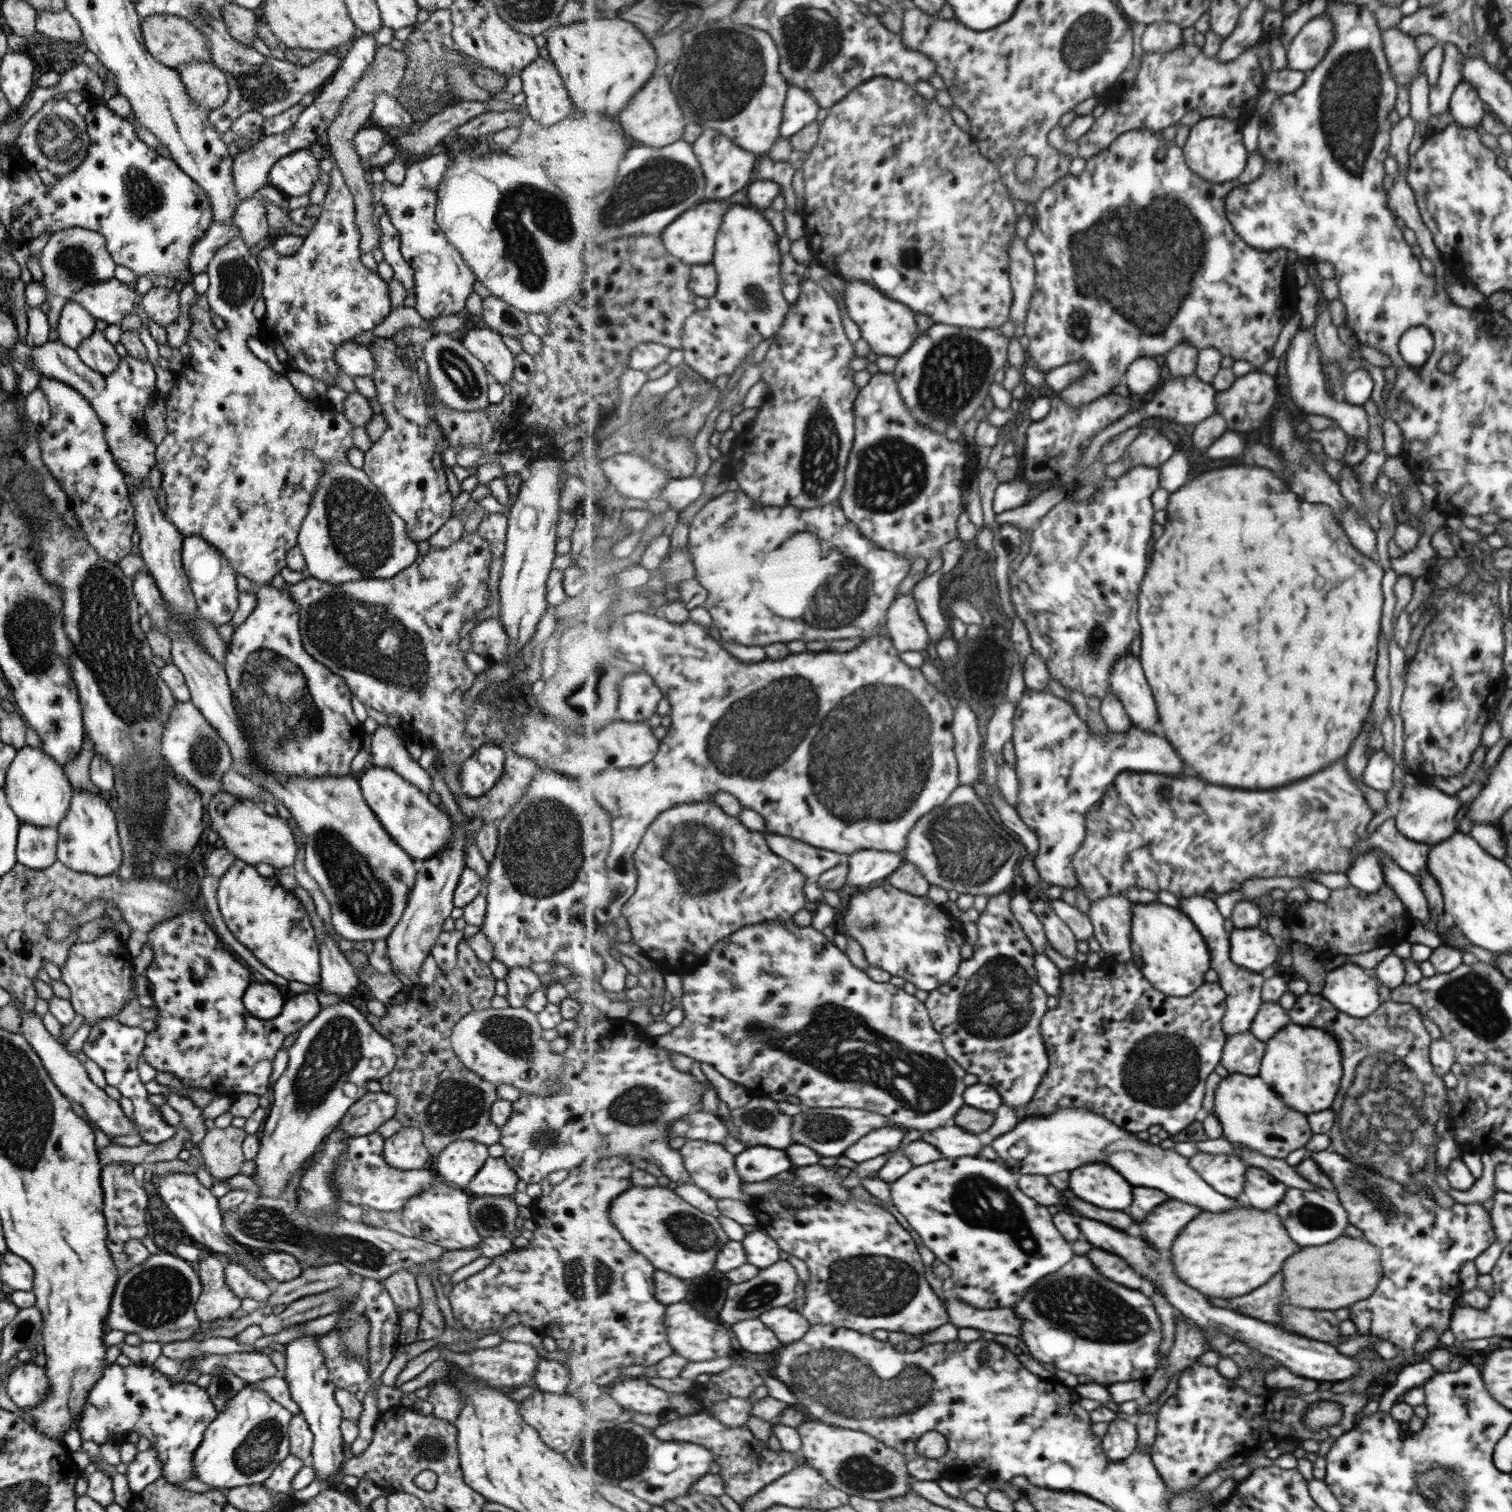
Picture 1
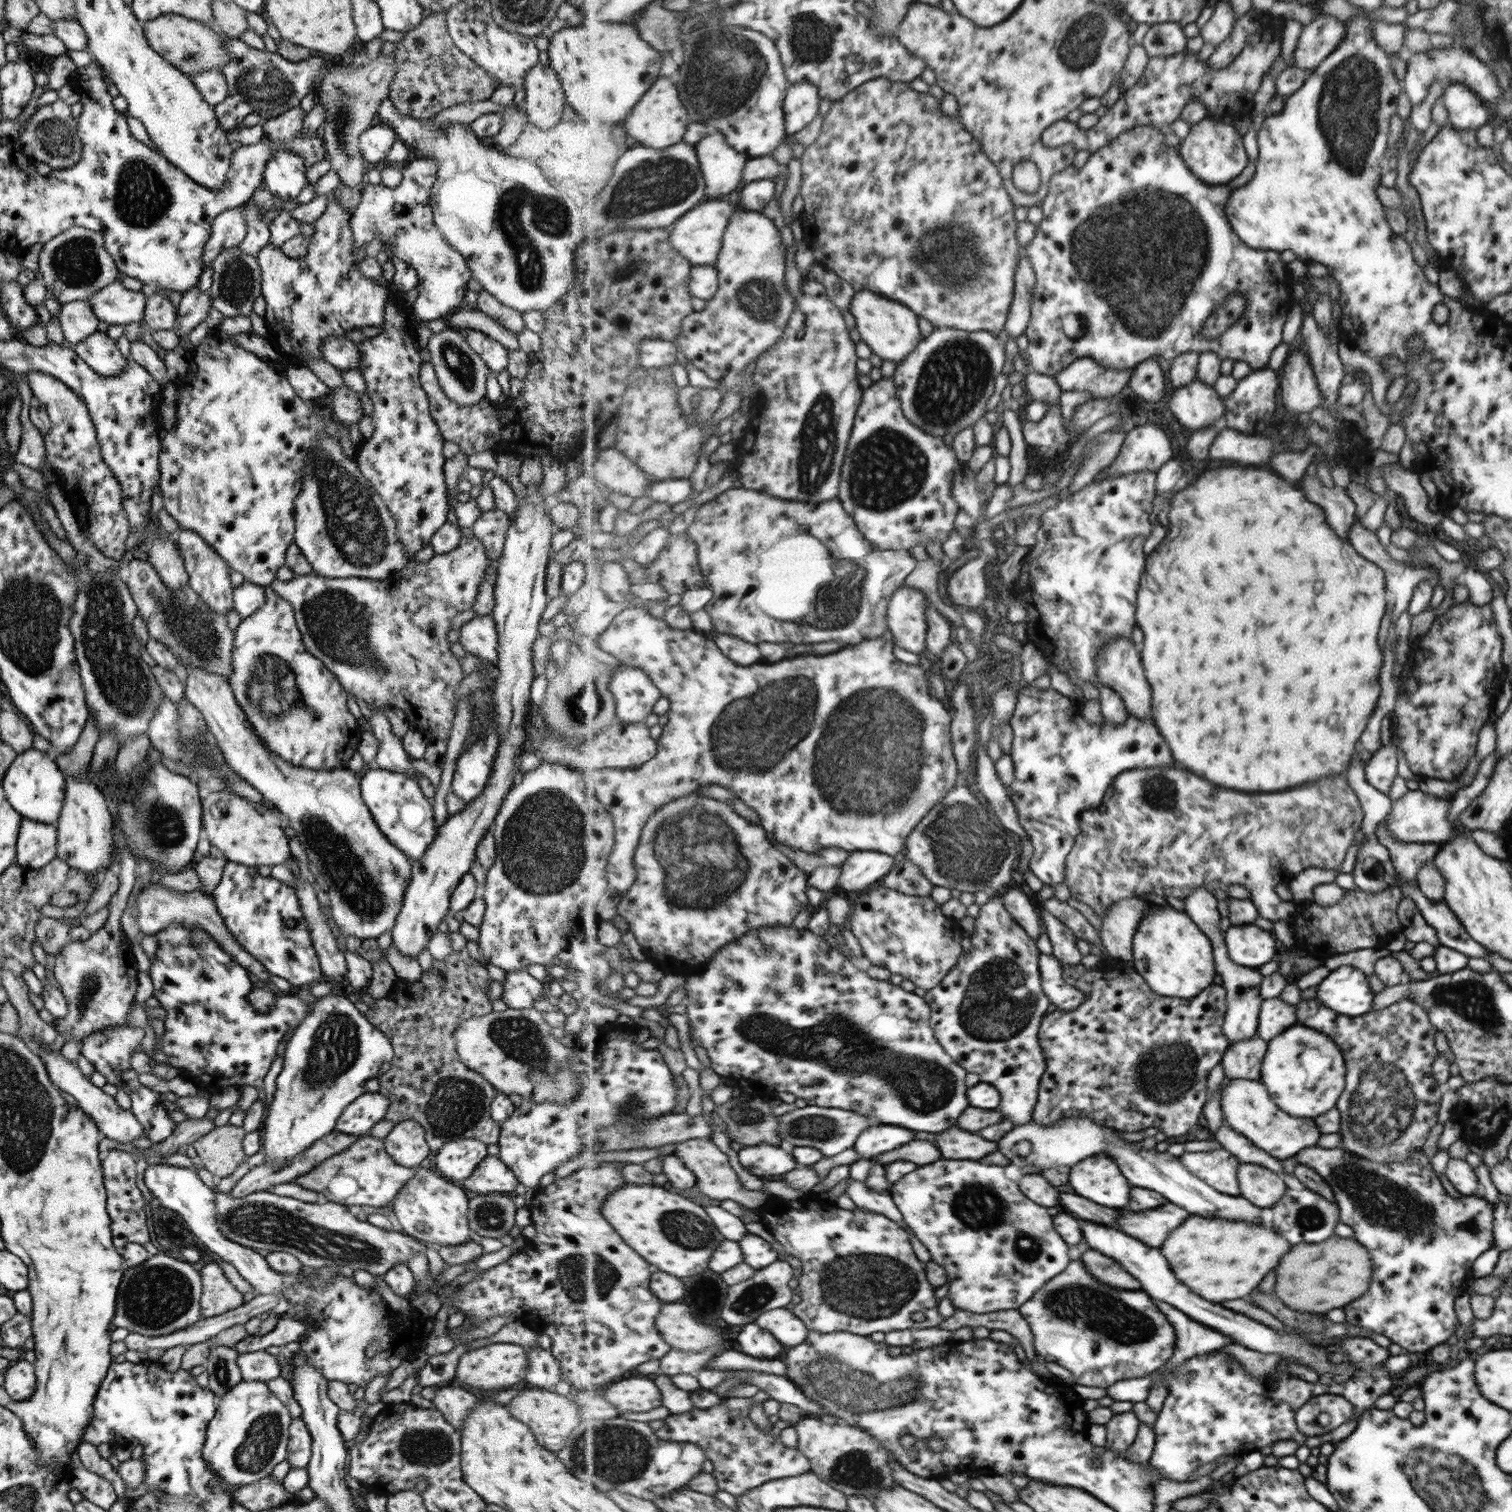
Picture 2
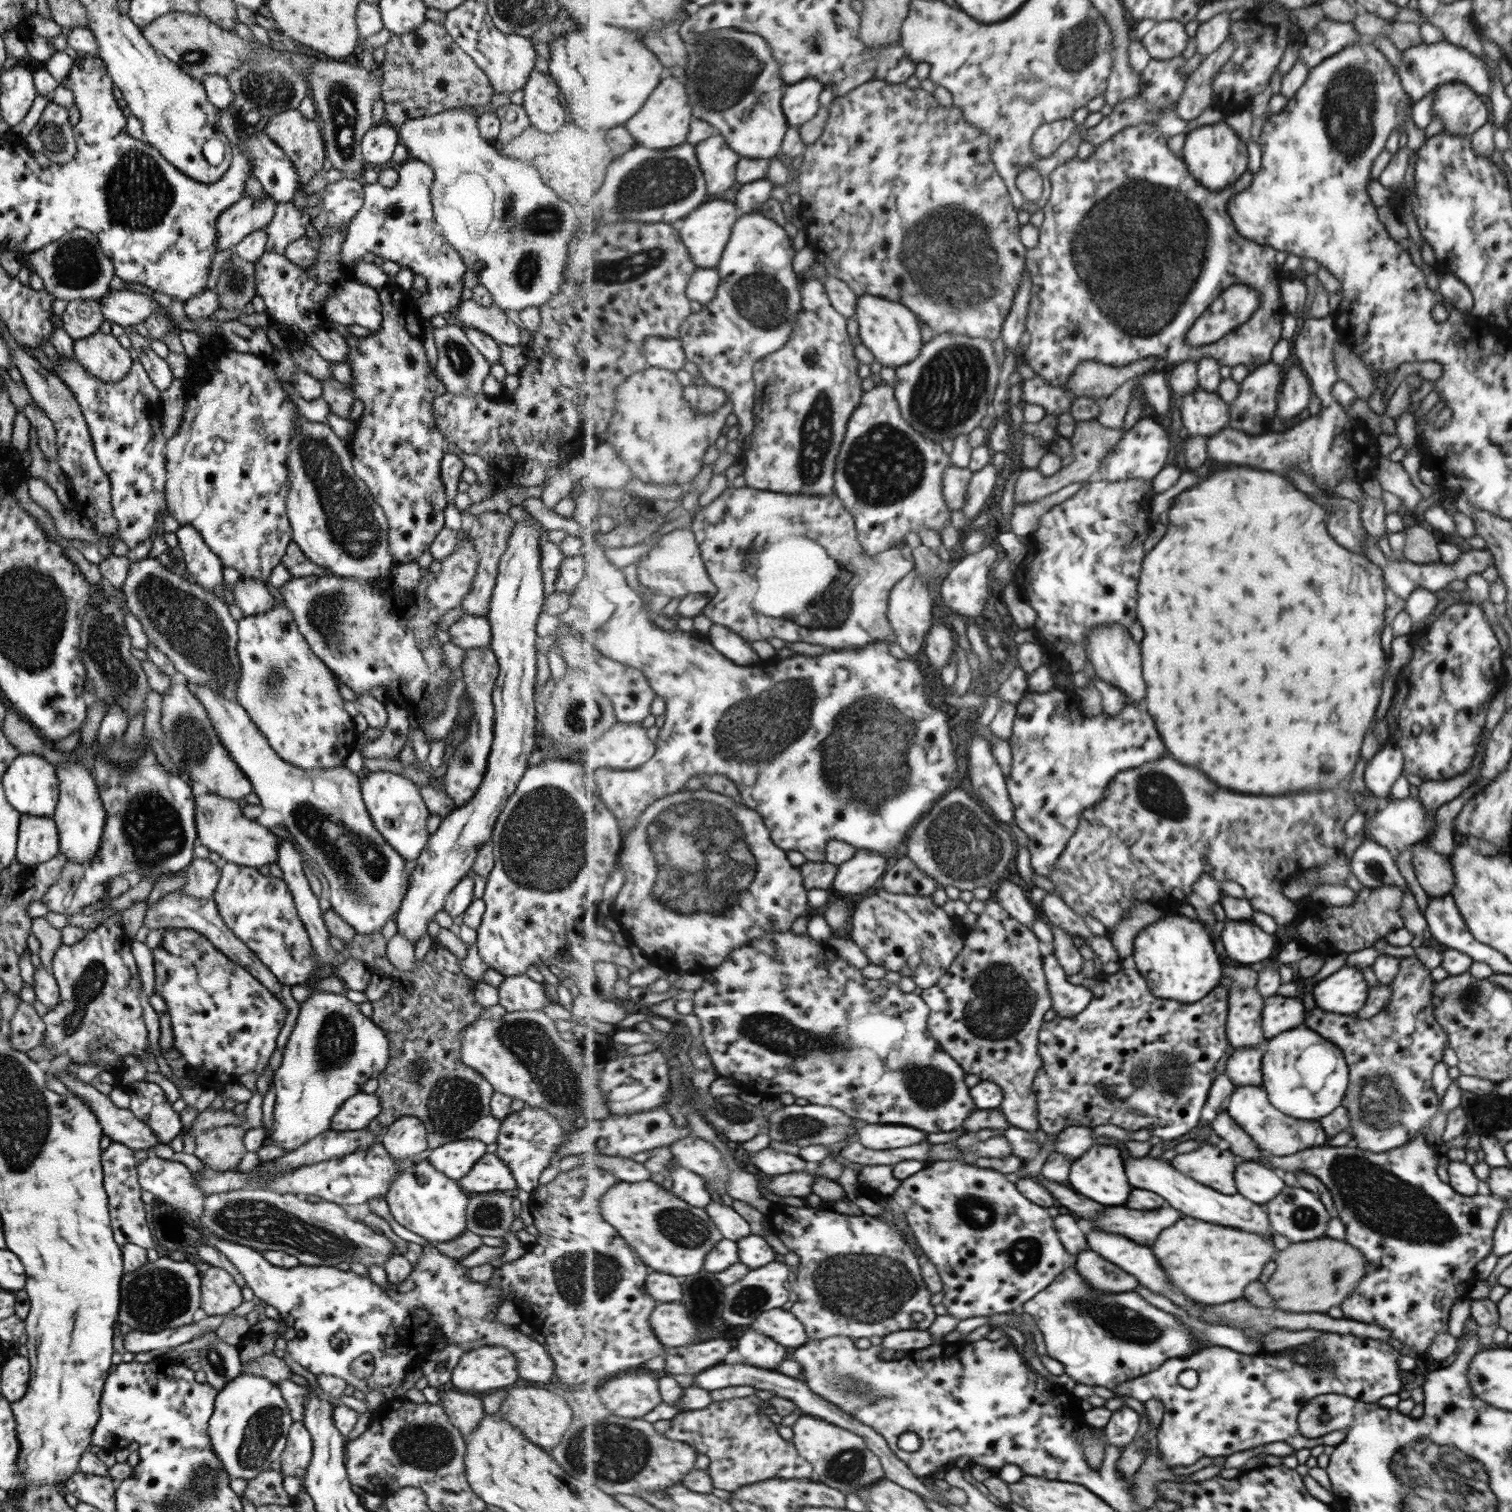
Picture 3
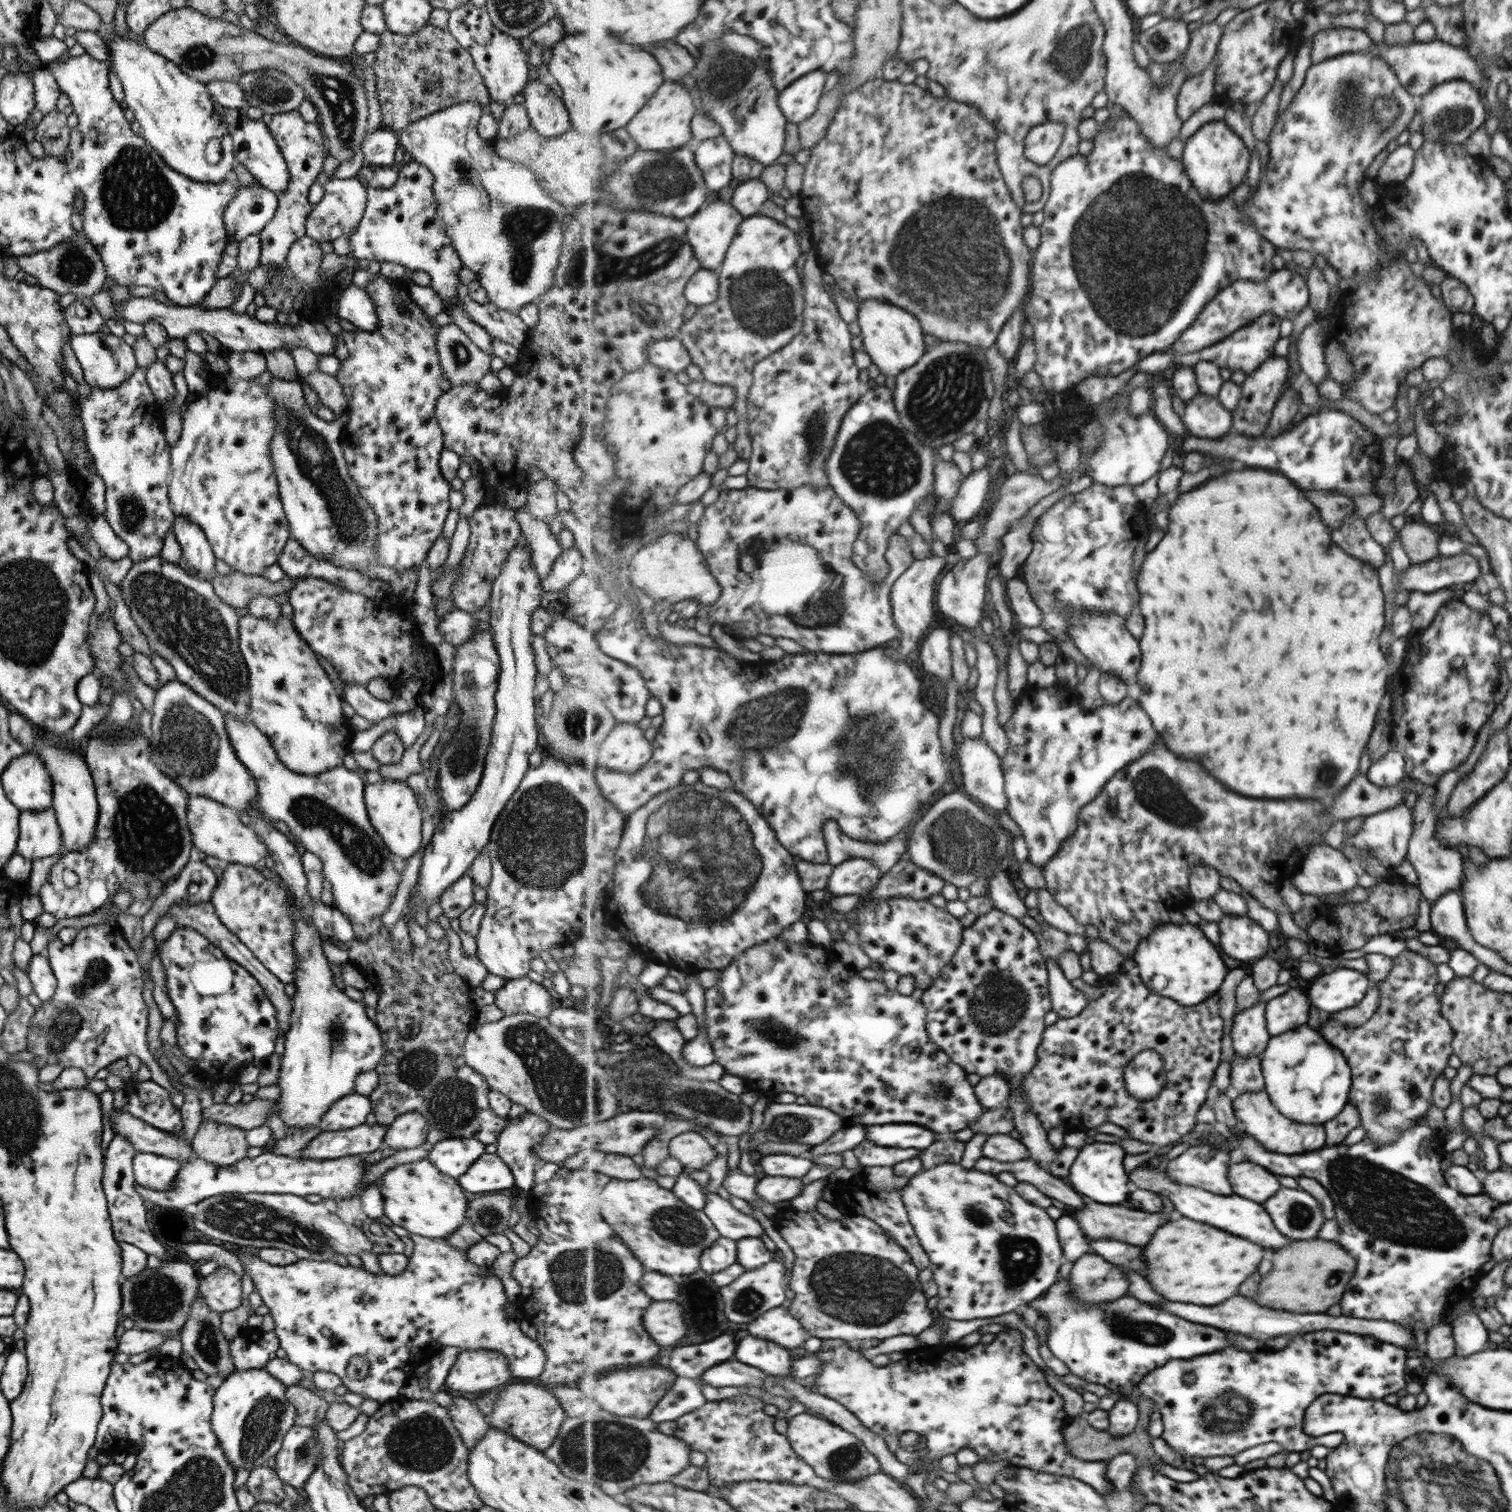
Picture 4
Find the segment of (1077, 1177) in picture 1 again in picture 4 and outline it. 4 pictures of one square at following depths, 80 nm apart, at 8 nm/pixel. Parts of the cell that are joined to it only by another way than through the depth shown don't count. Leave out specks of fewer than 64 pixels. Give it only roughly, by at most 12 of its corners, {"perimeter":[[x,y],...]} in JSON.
{"perimeter":[[1094,1141],[1071,1167],[1073,1188],[1101,1204],[1129,1198],[1121,1145]]}

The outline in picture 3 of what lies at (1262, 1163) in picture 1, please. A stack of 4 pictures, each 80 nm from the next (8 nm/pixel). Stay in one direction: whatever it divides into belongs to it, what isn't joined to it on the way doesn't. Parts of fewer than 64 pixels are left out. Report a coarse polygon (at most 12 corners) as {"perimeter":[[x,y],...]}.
{"perimeter":[[1228,1108],[1211,1124],[1231,1149],[1247,1162],[1261,1156],[1249,1133],[1237,1124]]}

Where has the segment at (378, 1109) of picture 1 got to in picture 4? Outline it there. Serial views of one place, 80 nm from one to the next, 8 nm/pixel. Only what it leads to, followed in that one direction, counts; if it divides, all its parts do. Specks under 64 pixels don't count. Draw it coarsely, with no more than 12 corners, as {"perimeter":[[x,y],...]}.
{"perimeter":[[351,1092],[332,1102],[321,1131],[350,1129],[372,1111],[365,1095]]}

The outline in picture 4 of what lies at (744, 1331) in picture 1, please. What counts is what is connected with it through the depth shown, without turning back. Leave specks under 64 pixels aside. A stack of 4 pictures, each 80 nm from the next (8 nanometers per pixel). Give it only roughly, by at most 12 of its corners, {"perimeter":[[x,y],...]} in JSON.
{"perimeter":[[748,1334],[737,1360],[767,1376],[795,1375],[791,1349]]}

